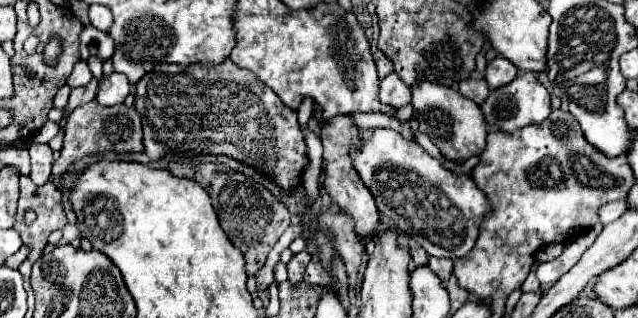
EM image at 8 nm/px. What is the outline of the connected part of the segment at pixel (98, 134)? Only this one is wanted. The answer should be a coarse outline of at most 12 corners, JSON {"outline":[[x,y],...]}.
{"outline":[[97,100],[73,110],[49,182],[93,154],[143,152],[141,116]]}

